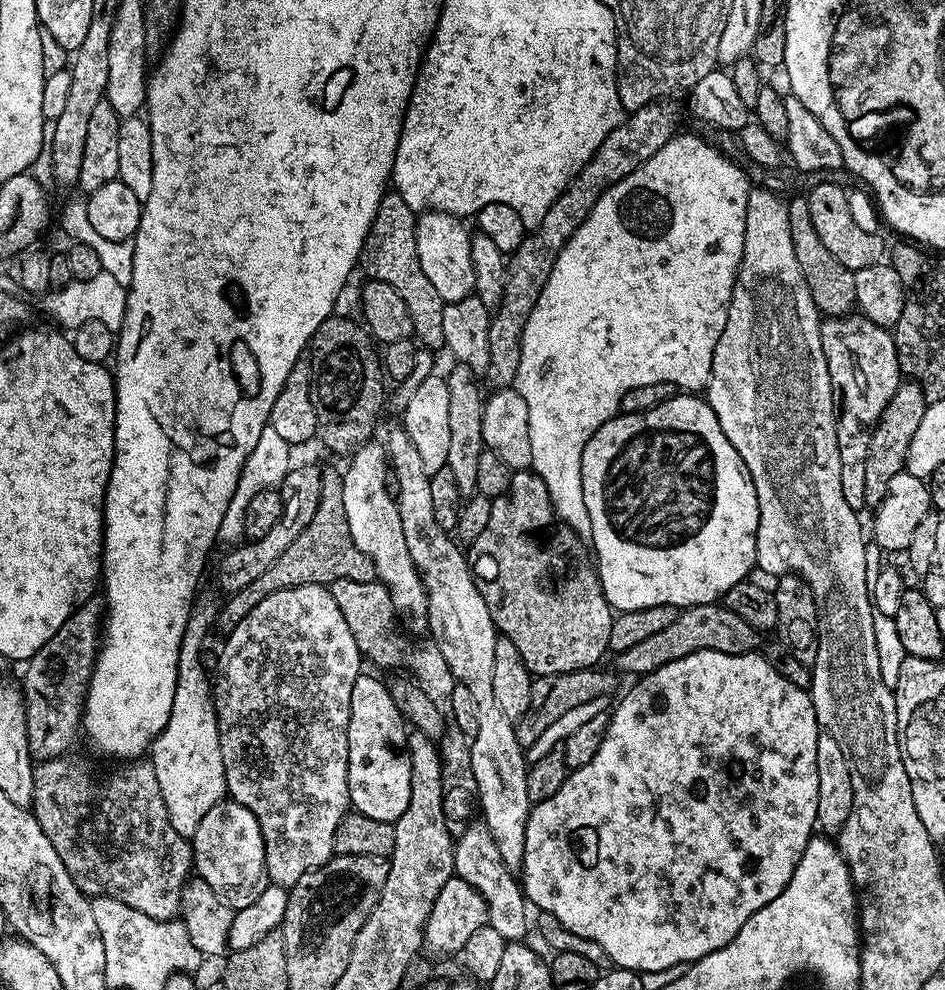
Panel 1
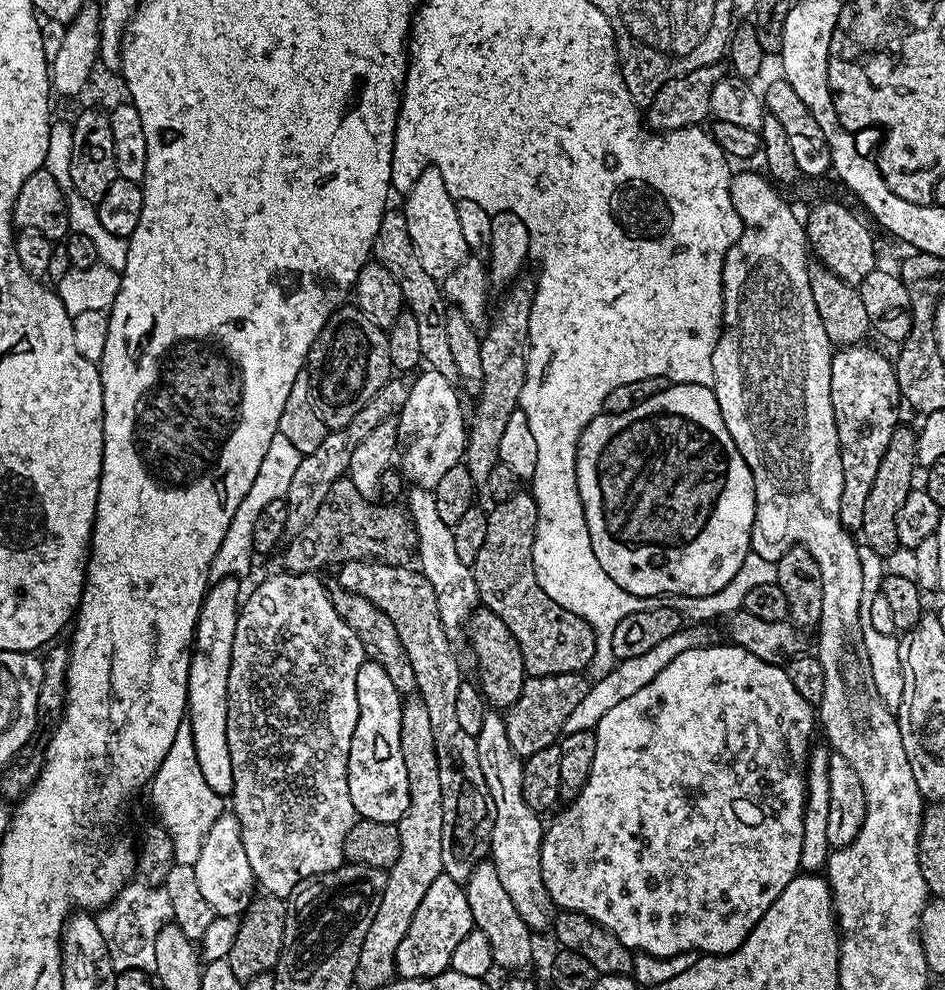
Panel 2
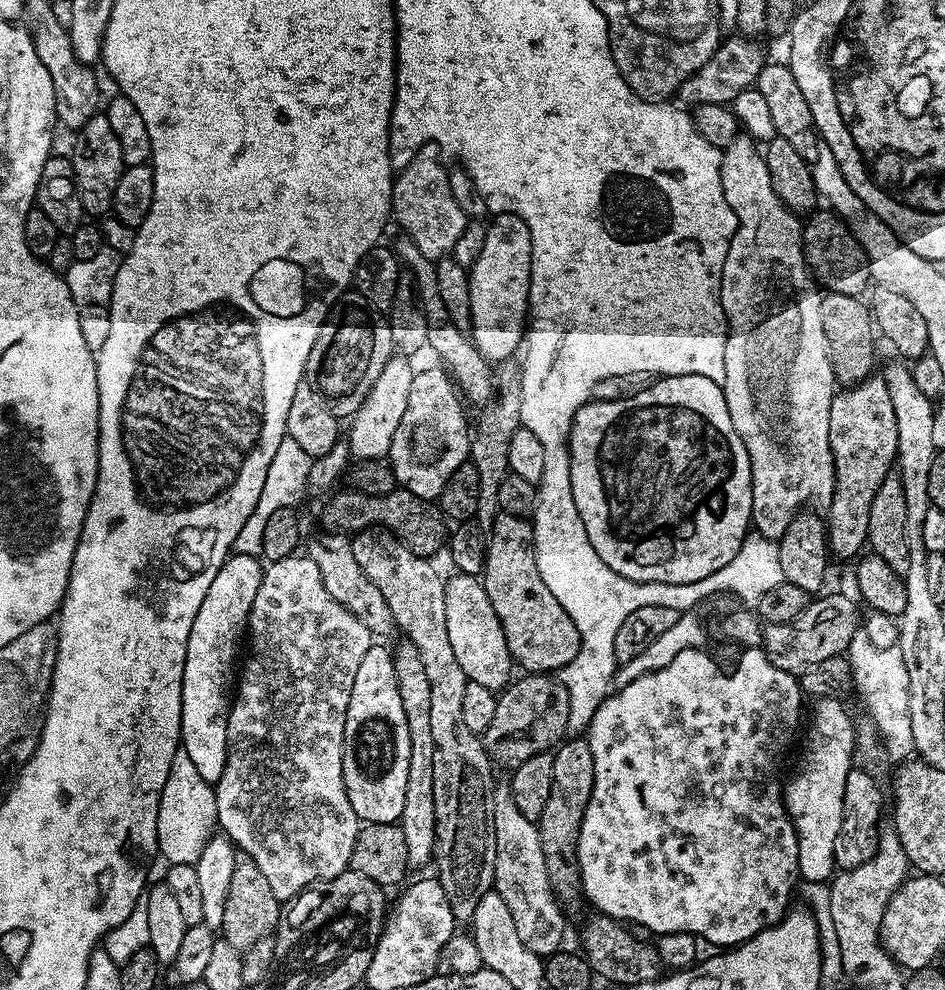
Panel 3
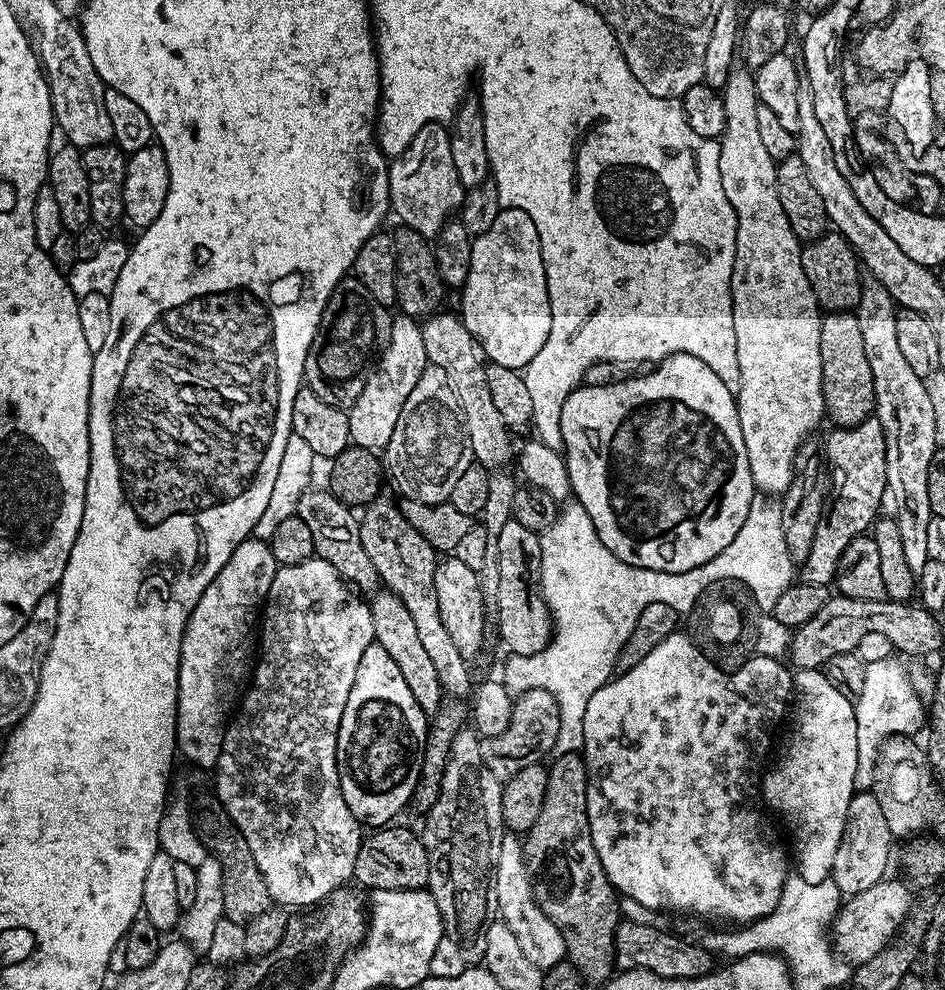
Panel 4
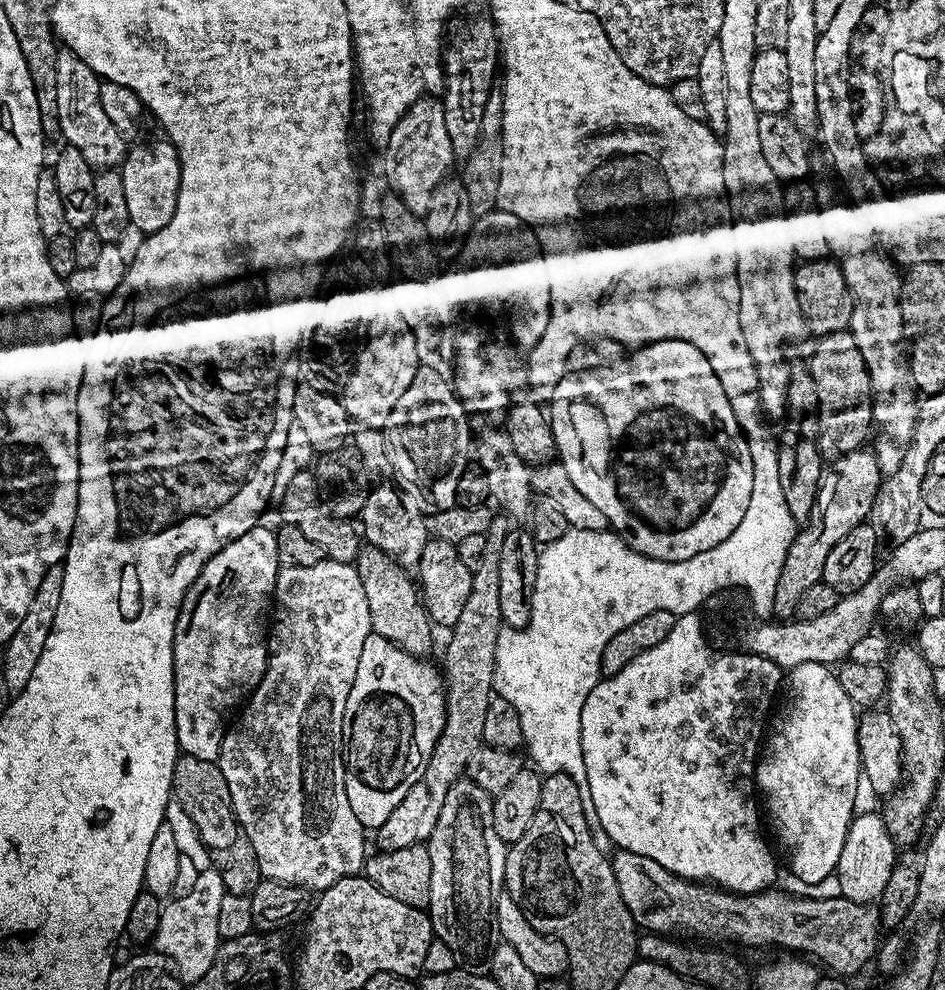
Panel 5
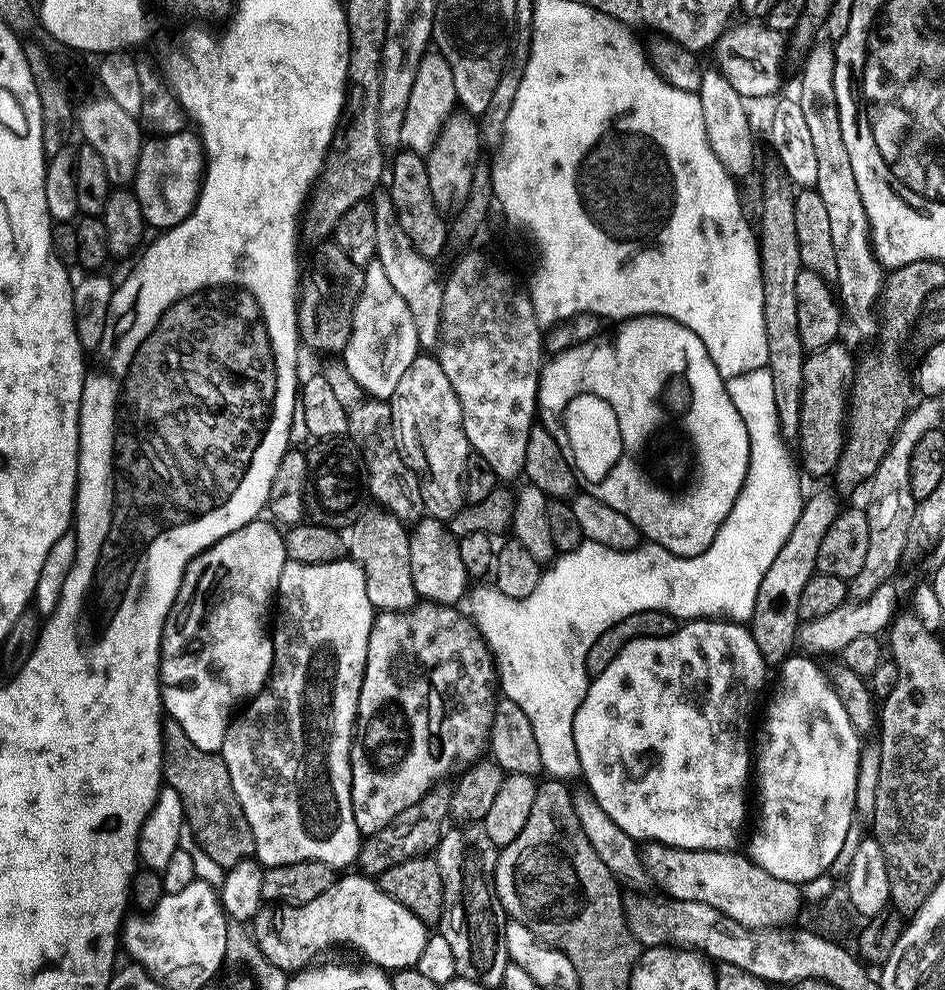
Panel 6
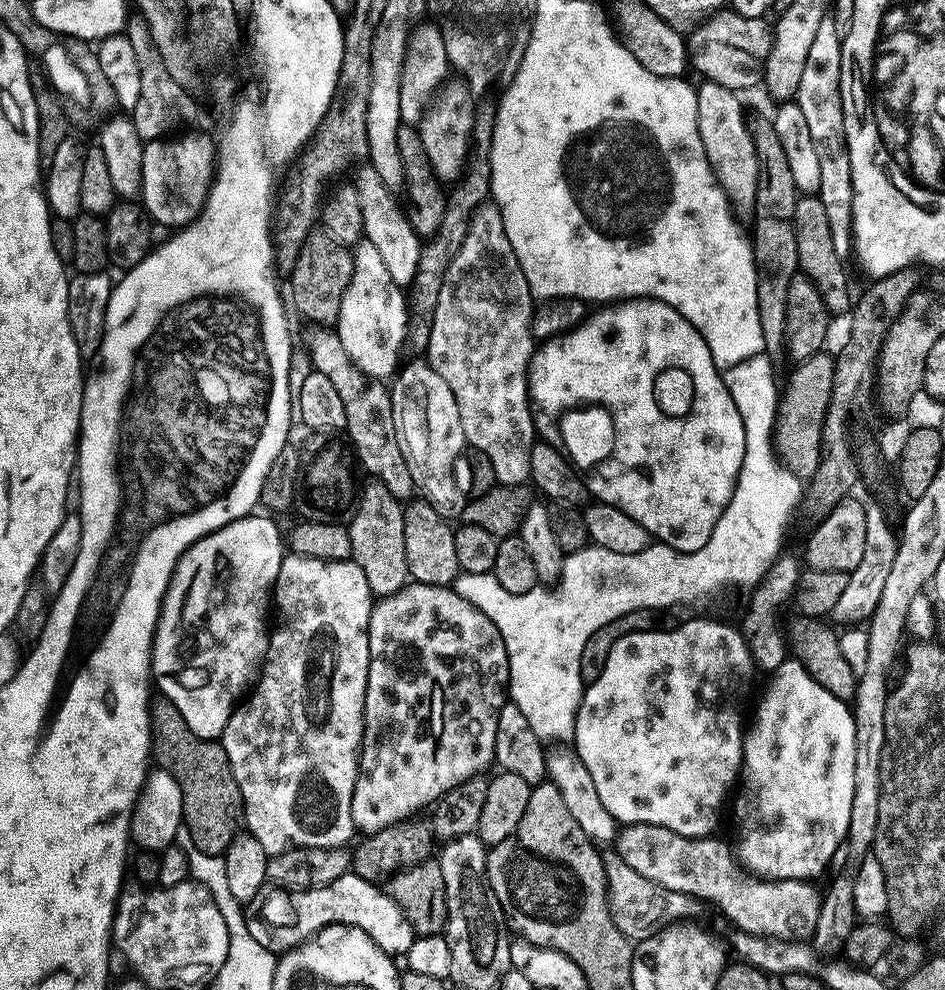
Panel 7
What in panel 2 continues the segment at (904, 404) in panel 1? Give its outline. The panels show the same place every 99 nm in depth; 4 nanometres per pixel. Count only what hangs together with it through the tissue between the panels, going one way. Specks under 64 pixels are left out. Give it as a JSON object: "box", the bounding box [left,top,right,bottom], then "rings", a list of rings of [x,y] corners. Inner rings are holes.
{"box":[858,426,918,558],"rings":[[[898,426],[894,434],[890,434],[890,446],[886,446],[886,454],[882,454],[882,463],[878,466],[878,474],[874,474],[874,486],[870,486],[870,495],[866,497],[866,510],[862,517],[862,526],[858,529],[859,535],[864,535],[863,543],[874,550],[882,558],[888,558],[899,545],[898,518],[899,508],[904,499],[914,489],[912,475],[918,469],[916,459],[917,431],[912,428]]]}

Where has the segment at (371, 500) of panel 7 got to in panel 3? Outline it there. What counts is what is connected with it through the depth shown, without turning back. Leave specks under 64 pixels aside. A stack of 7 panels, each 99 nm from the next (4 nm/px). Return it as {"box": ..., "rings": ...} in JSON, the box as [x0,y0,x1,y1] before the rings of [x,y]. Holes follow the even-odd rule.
{"box":[392,642,436,869],"rings":[[[401,642],[392,652],[394,674],[398,682],[398,694],[402,697],[402,708],[406,710],[406,726],[410,730],[410,778],[406,782],[406,802],[402,806],[399,826],[406,834],[408,863],[413,869],[420,868],[433,859],[436,850],[436,815],[434,814],[434,738],[430,735],[430,681],[426,678],[426,666],[422,666],[422,654],[414,645]]]}

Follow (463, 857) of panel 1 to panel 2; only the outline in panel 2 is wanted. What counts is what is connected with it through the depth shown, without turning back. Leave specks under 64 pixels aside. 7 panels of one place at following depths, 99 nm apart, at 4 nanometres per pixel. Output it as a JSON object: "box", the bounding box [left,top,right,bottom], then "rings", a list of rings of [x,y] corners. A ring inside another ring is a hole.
{"box":[466,862,534,970],"rings":[[[491,862],[479,864],[474,874],[470,874],[466,882],[466,891],[470,902],[472,923],[482,930],[482,934],[486,934],[490,942],[493,965],[497,969],[524,970],[524,967],[532,960],[534,932],[526,926],[526,922],[522,922],[522,914],[514,910],[514,902],[510,902],[510,894],[506,894],[506,889],[502,887],[502,882],[498,879],[498,870],[494,870]]]}

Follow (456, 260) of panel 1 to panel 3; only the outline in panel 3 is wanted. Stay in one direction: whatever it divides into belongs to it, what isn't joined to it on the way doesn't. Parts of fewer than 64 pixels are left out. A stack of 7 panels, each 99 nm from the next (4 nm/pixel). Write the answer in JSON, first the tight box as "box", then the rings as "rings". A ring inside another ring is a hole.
{"box":[391,144,466,262],"rings":[[[423,144],[414,154],[412,161],[395,177],[392,186],[391,215],[401,224],[403,235],[412,239],[414,246],[433,262],[443,260],[451,253],[453,246],[462,238],[466,217],[462,206],[454,202],[454,194],[448,181],[449,169],[444,168],[440,147]]]}

